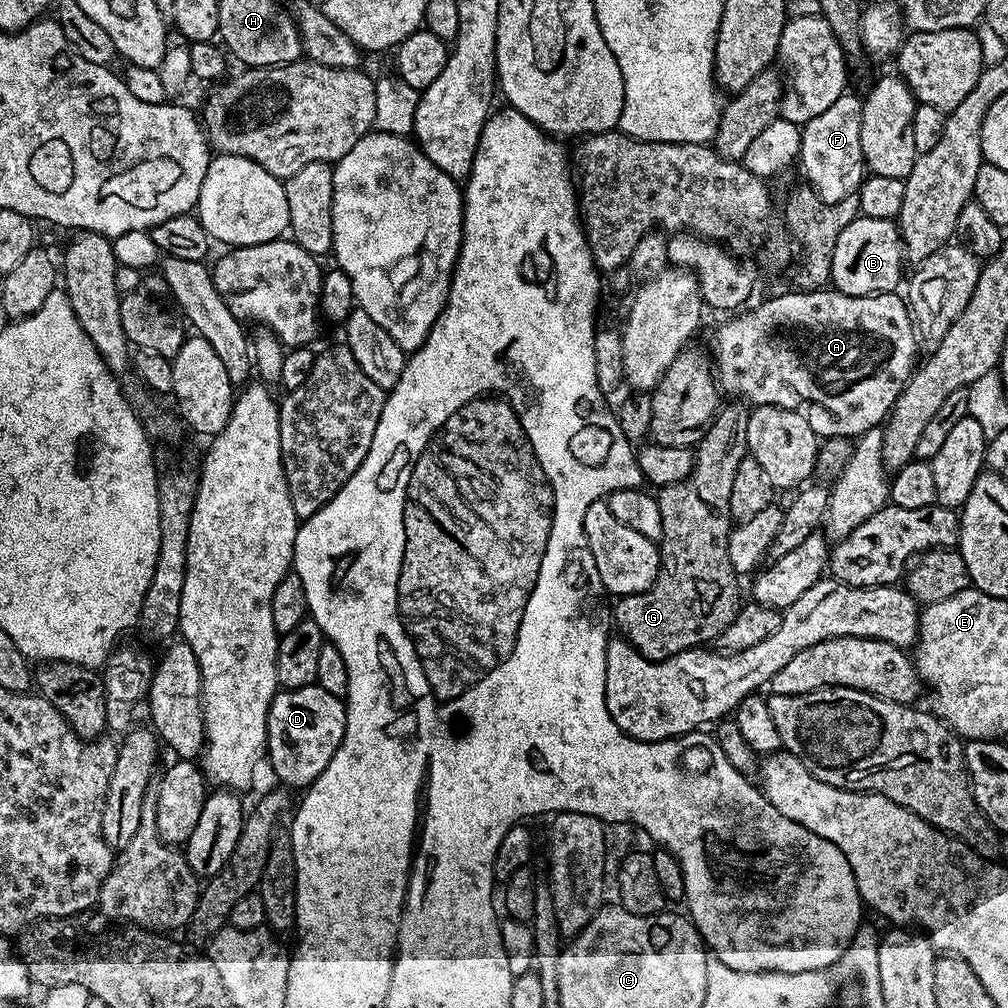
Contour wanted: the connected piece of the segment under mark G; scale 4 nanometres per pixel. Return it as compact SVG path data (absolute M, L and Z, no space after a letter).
M740 402L728 403L732 404L726 405L727 403L725 403L723 407L717 411L715 420L713 420L712 424L706 430L706 434L700 439L699 444L696 445L694 449L696 461L692 467L691 474L682 482L659 489L658 495L656 496L658 510L662 514L662 534L658 541L660 569L656 575L656 580L644 592L619 597L619 599L615 601L616 604L614 604L614 607L611 609L615 627L620 627L619 635L623 637L623 639L629 640L648 660L666 660L669 656L676 656L680 652L686 651L687 648L699 648L707 645L709 642L715 641L717 636L721 636L724 633L726 626L730 626L730 622L734 622L734 618L739 614L742 607L742 599L740 600L740 584L736 581L739 580L738 574L730 566L728 534L734 527L734 521L730 514L730 490L734 486L734 474L738 474L738 462L742 462L742 458L749 455L748 443L746 442L746 422L748 421L749 409Z

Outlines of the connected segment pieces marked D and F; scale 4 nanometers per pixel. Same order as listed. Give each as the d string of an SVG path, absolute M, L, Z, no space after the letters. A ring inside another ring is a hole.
M317 683L277 691L268 715L266 760L272 763L272 772L281 780L277 780L281 785L307 789L318 774L330 766L330 758L334 758L346 734L347 713L345 701L334 694L326 694Z
M845 94L833 102L818 118L810 118L800 133L799 167L804 167L807 187L813 188L822 202L842 202L847 196L859 193L866 179L866 165L862 154L861 97Z

